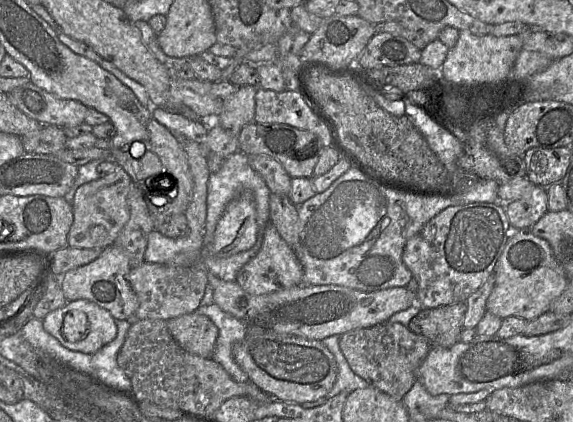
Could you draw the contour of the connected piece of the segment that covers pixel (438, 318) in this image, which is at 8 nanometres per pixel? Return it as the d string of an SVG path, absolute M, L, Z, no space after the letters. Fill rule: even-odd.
M465 303L421 309L408 329L424 337L431 346L449 348L460 341L466 310Z

